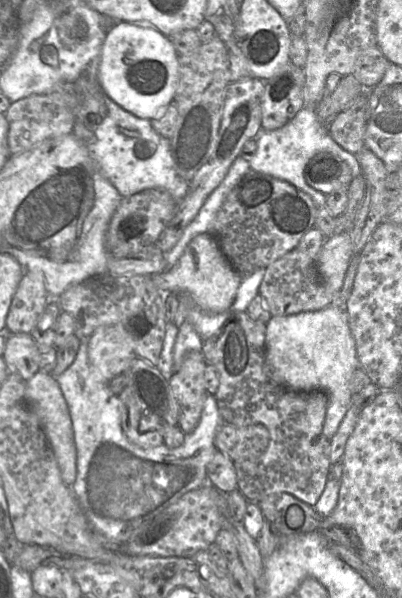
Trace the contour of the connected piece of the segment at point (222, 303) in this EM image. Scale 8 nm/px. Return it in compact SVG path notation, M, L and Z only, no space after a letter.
M207 233L199 234L190 241L178 263L170 271L148 276L158 290L188 293L201 310L209 313L228 310L235 300L242 280L222 253L214 235Z

